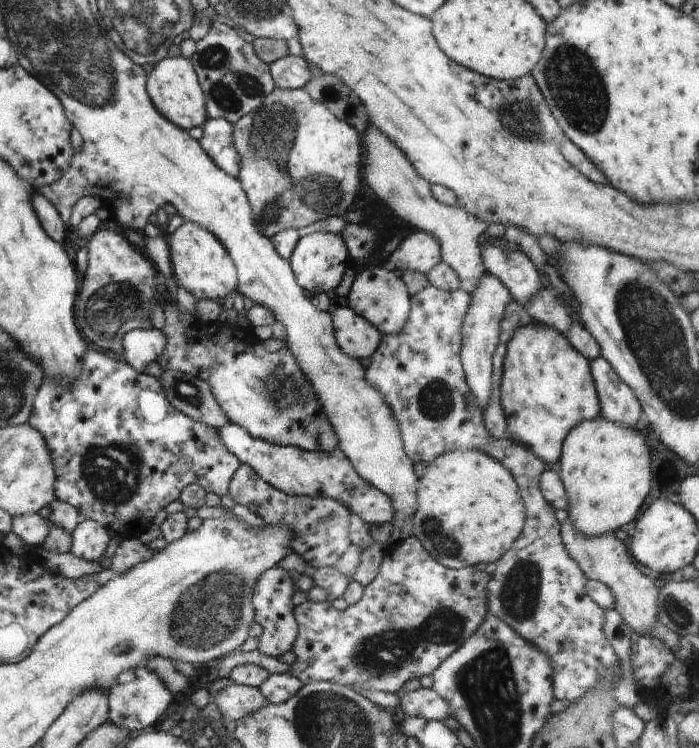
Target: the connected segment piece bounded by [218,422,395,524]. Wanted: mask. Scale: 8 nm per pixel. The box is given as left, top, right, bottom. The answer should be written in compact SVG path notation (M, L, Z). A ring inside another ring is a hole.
M232 422L218 429L218 434L226 450L279 491L290 496L324 497L338 501L367 524L382 524L393 520L395 512L390 497L365 481L338 447L332 452L310 452L292 445L277 445L254 438L245 428Z

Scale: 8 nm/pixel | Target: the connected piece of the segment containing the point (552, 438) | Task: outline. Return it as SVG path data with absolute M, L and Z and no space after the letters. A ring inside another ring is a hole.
M539 323L519 326L507 342L501 376L501 405L507 416L507 430L515 443L530 449L546 466L559 462L564 439L571 428L600 415L601 406L589 361L572 347L565 335Z

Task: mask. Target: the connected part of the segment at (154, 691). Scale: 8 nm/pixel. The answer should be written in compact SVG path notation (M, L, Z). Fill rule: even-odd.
M144 665L121 672L112 685L109 686L109 721L129 731L145 732L155 728L161 720L164 711L175 699L169 688L158 678L154 671Z

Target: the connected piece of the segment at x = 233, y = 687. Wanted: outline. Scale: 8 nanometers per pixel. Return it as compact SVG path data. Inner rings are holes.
M236 683L230 684L212 695L212 702L216 703L226 720L234 720L234 722L243 716L254 714L260 707L268 703L259 687Z

